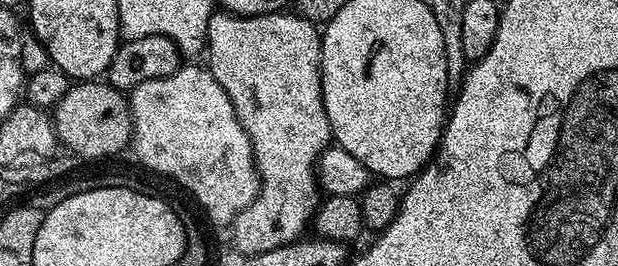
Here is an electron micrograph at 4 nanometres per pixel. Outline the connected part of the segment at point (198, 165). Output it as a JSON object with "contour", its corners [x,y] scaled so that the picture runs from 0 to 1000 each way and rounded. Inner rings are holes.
{"contour":[[[296,241],[283,278],[248,293],[217,327],[207,376],[215,447],[214,564],[223,579],[222,609],[236,643],[249,658],[270,658],[291,699],[303,703],[350,850],[371,857],[380,816],[408,771],[417,733],[421,677],[401,500],[395,470],[388,470],[374,372],[338,256]]]}

